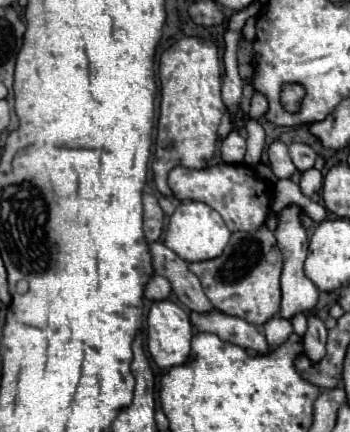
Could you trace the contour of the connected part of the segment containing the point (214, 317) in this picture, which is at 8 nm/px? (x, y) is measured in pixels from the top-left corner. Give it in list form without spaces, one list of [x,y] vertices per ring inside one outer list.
[[[212,310],[210,314],[192,314],[192,324],[200,332],[212,332],[224,342],[236,344],[240,348],[250,348],[250,350],[256,350],[258,354],[272,352],[264,334],[256,326],[248,324],[242,318],[222,314],[220,310]]]

